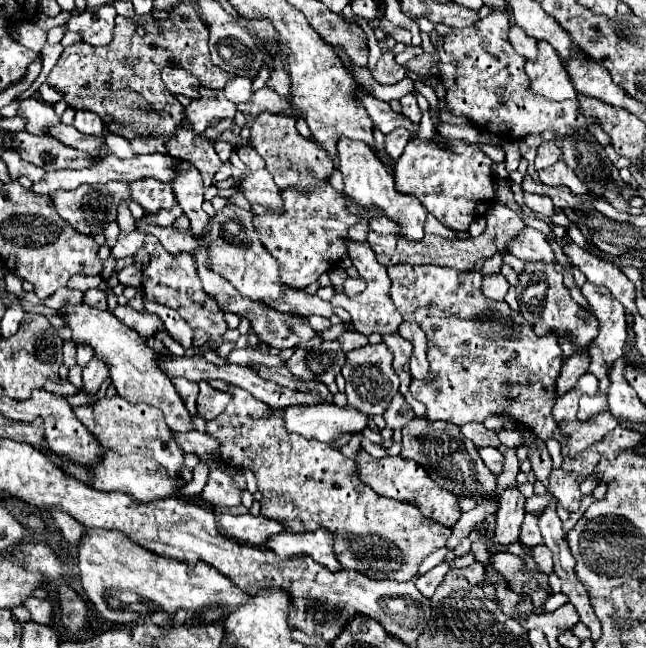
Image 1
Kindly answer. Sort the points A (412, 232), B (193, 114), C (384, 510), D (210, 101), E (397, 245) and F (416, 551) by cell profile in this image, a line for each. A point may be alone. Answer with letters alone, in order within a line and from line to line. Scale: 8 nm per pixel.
A
B D
C F
E

